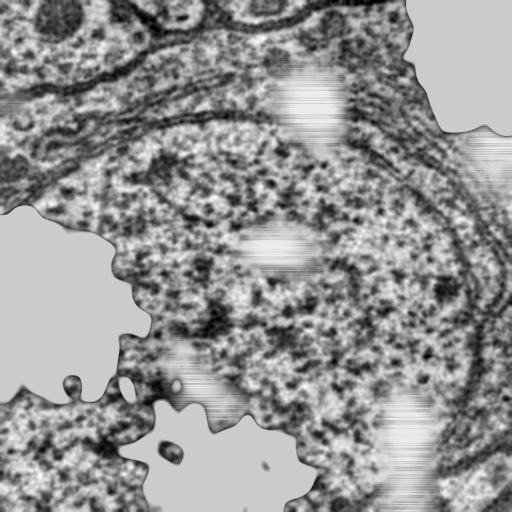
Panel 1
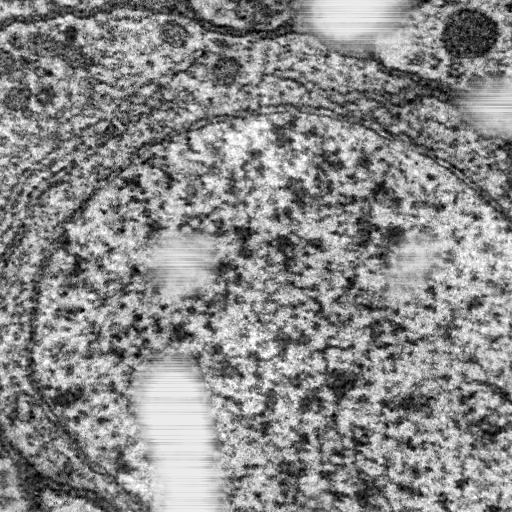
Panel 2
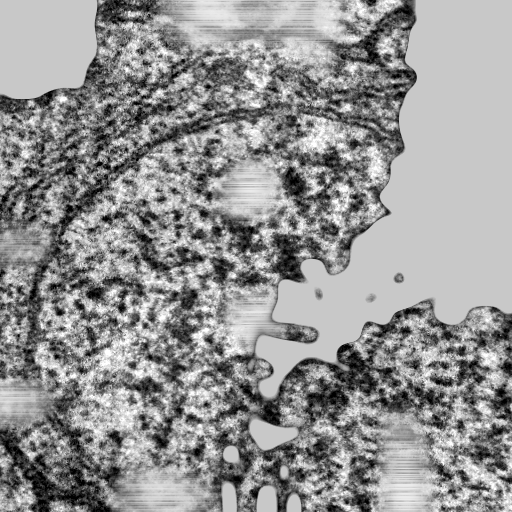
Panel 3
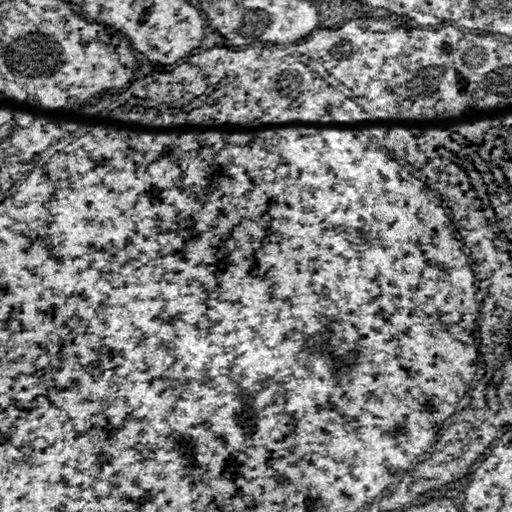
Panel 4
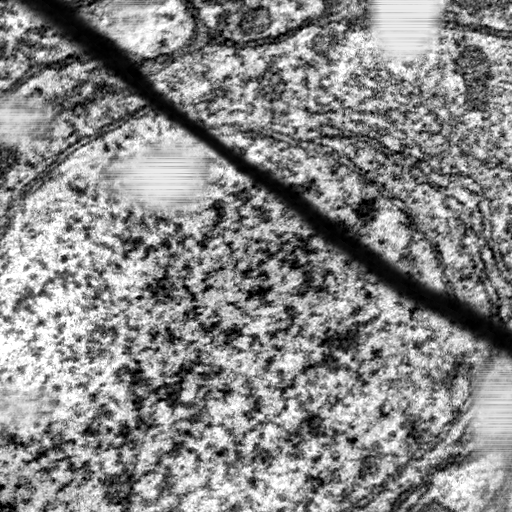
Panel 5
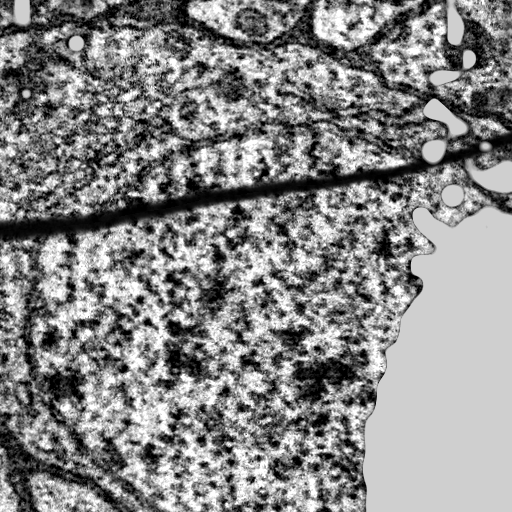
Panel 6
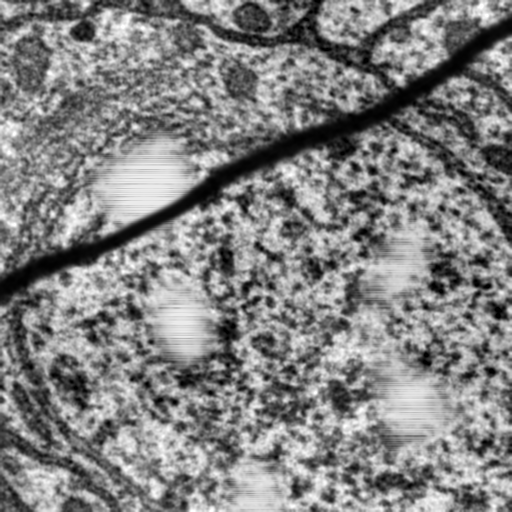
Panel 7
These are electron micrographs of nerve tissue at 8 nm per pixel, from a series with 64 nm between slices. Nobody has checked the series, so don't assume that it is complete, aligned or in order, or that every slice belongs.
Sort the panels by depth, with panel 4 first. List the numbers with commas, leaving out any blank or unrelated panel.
4, 3, 2, 6, 5, 7, 1

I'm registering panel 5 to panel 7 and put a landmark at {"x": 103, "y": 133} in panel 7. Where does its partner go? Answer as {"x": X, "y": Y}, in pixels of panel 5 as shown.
{"x": 405, "y": 135}

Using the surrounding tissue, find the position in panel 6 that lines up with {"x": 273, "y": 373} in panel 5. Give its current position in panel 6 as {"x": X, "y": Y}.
{"x": 247, "y": 381}

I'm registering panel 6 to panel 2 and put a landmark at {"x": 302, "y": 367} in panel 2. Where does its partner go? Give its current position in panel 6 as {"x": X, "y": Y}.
{"x": 301, "y": 357}

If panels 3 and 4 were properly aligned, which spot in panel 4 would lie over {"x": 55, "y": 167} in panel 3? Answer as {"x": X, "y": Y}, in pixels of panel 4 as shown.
{"x": 455, "y": 148}

